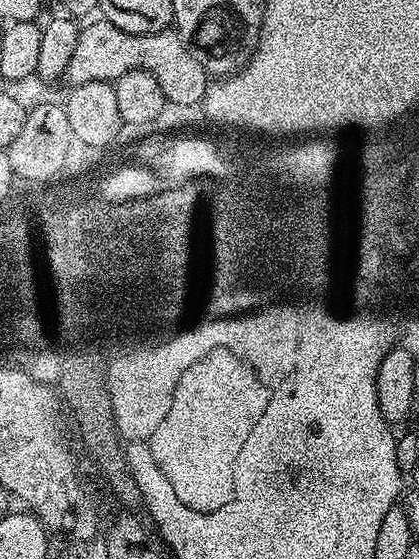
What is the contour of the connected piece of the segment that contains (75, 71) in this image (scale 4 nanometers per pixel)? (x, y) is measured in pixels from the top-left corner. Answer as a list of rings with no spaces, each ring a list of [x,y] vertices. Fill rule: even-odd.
[[[93,20],[80,27],[77,39],[75,40],[75,53],[67,63],[64,81],[70,87],[79,84],[91,84],[92,82],[116,82],[123,72],[132,70],[146,70],[159,80],[159,88],[163,88],[163,96],[170,107],[173,106],[193,106],[202,101],[205,97],[207,85],[207,75],[202,68],[200,60],[194,55],[192,49],[187,45],[184,38],[177,33],[176,29],[170,28],[160,30],[154,34],[128,34],[123,32],[123,28],[115,28],[115,24],[104,20]]]

